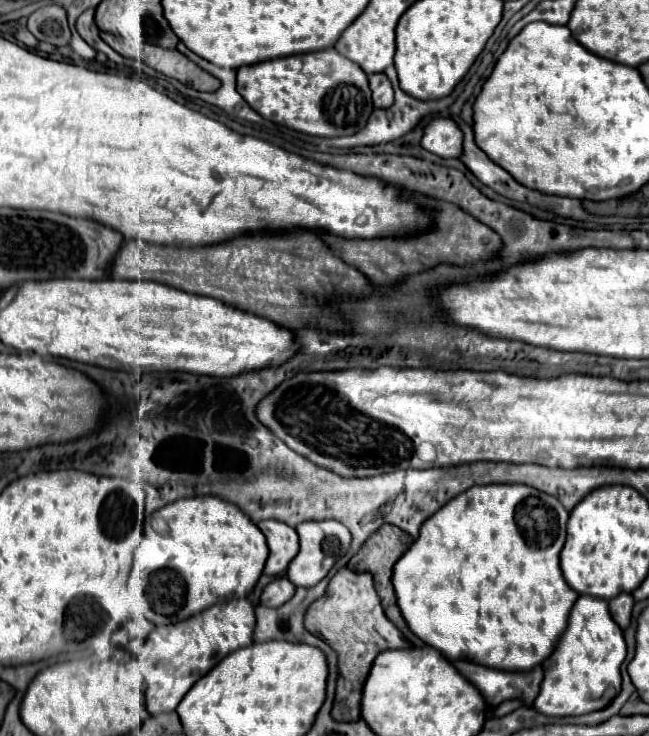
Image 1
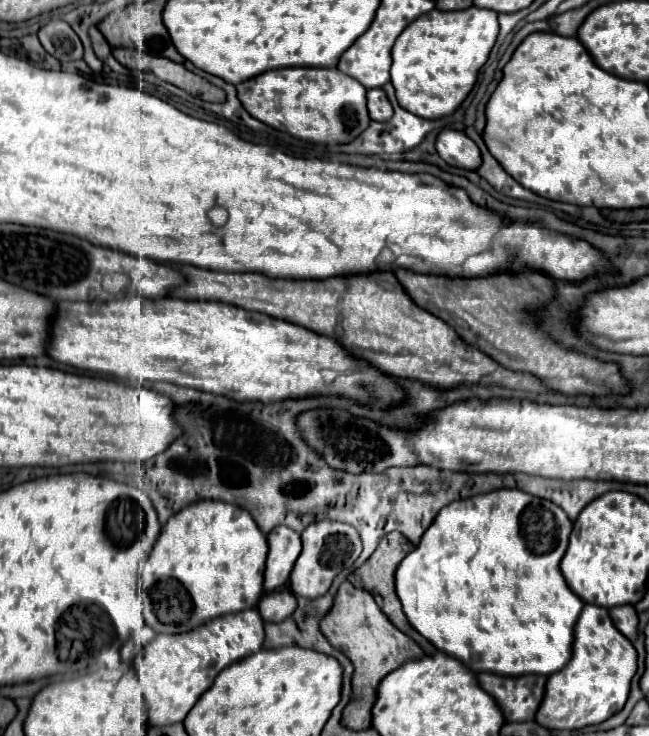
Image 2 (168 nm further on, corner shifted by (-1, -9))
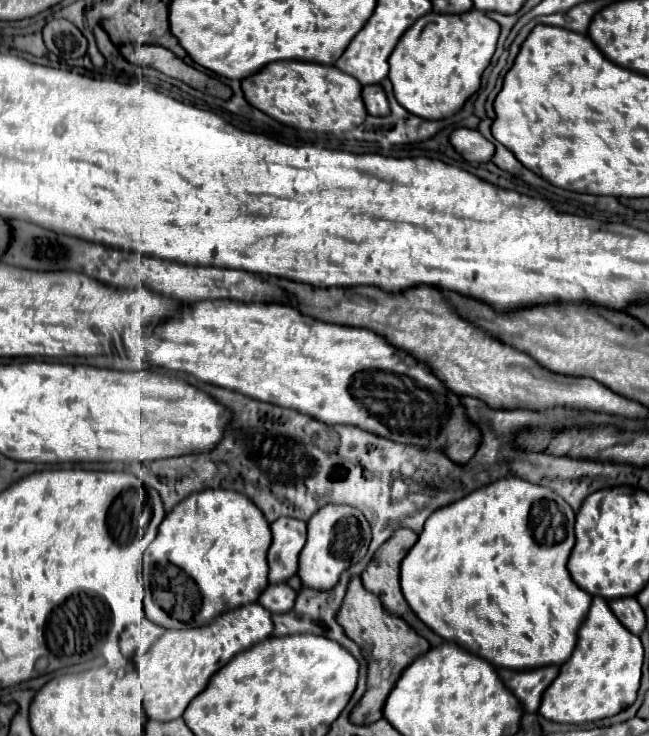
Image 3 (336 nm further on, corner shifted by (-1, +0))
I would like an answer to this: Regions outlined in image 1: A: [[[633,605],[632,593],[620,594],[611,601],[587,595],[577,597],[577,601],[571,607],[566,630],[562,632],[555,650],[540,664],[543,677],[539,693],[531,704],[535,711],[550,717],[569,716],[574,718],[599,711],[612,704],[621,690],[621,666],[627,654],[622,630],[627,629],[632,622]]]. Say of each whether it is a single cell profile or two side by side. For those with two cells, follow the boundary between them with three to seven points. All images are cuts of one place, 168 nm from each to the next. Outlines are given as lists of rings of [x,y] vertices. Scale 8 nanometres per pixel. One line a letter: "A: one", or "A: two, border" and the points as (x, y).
A: two, border (608, 601), (607, 606), (610, 616), (622, 629)

